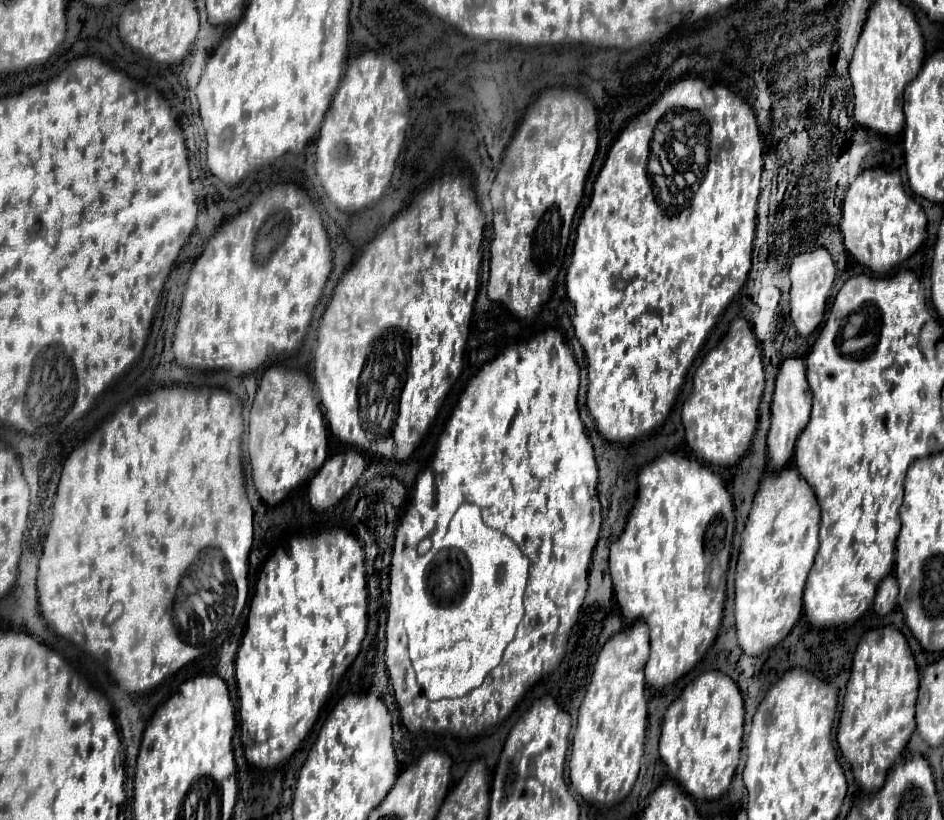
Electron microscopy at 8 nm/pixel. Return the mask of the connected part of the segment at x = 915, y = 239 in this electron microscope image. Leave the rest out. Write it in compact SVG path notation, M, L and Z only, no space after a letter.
M866 169L844 197L840 231L846 251L860 265L884 273L920 249L926 235L926 213L912 197L906 197L896 171Z

